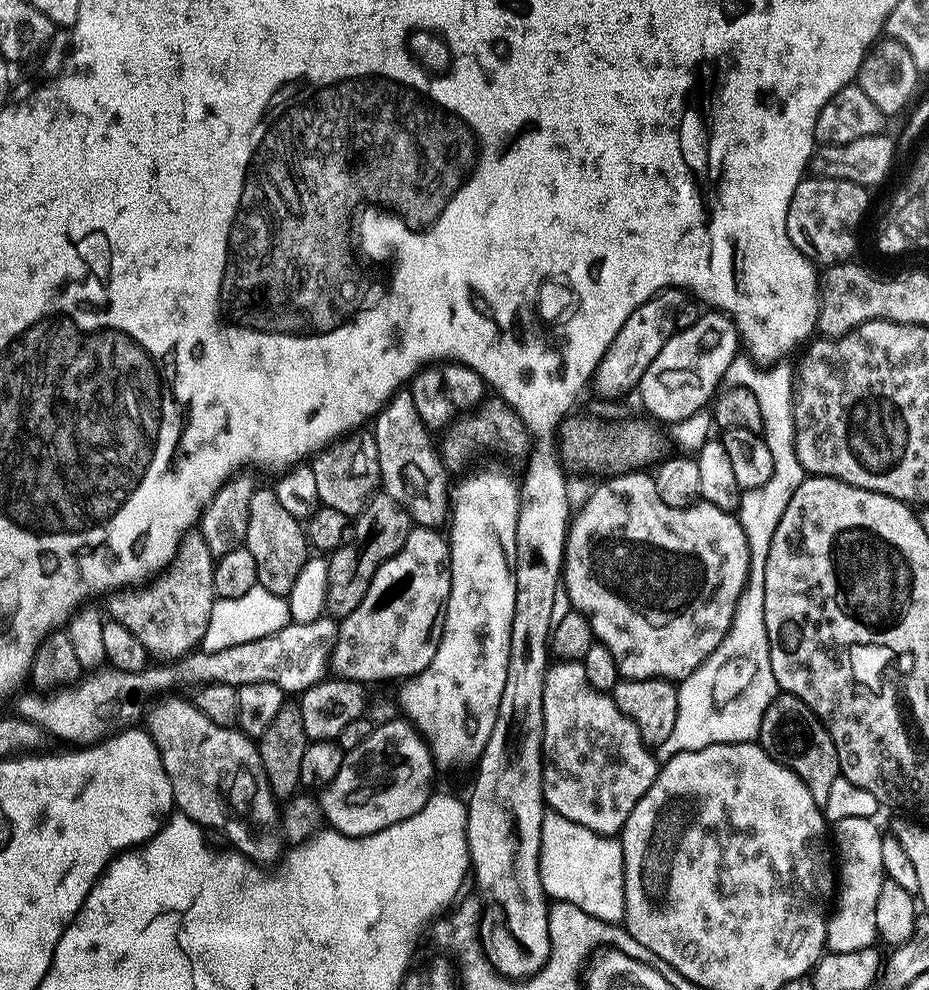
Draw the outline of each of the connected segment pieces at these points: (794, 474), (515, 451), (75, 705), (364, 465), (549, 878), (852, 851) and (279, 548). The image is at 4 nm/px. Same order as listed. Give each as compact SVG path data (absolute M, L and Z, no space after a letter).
M737 354L732 360L730 380L733 385L748 388L758 398L762 410L762 433L770 454L774 454L774 474L766 486L750 488L740 493L738 519L746 534L750 550L748 580L738 598L734 618L726 638L695 670L679 681L678 718L666 742L656 749L657 761L669 760L674 754L702 750L711 744L747 744L760 735L762 714L778 689L774 670L770 666L770 646L766 634L766 554L770 554L770 541L774 530L782 522L782 513L794 490L802 486L806 473L796 453L796 427L794 426L794 368L788 362L761 366L747 354Z
M485 398L475 406L474 410L461 411L459 415L443 429L442 435L444 435L444 437L442 437L441 440L439 437L438 440L440 459L444 461L444 467L452 474L456 474L456 472L460 471L460 473L463 473L465 471L463 468L467 464L468 459L470 459L479 448L489 448L492 452L502 452L508 456L523 457L530 447L530 437L526 426L518 418L516 411L509 407L507 402L499 398Z
M324 614L319 620L305 624L289 622L282 630L254 642L242 642L242 646L230 646L218 652L193 650L175 661L176 669L149 666L142 672L123 672L111 666L100 666L81 675L71 686L22 693L16 700L14 712L22 719L36 723L49 737L57 736L60 740L72 740L68 742L73 745L87 746L105 731L104 724L120 726L128 722L123 720L131 718L132 699L135 696L140 696L143 692L160 694L173 689L170 687L178 675L196 680L195 682L200 684L239 686L250 682L274 682L274 686L278 686L285 694L304 692L325 679L337 633L337 621Z
M353 430L332 441L327 448L321 448L311 457L310 463L314 470L314 479L318 485L318 501L323 507L338 510L349 518L359 516L364 505L372 499L374 493L381 487L380 467L378 466L378 446L375 435L371 431Z
M551 810L545 811L542 818L542 842L540 843L540 877L544 893L553 901L570 903L608 924L619 925L624 919L624 851L619 839L599 836L570 818Z
M842 818L835 821L830 836L838 857L838 891L834 896L834 911L827 917L827 951L850 954L866 950L877 943L874 910L886 879L882 866L884 836L873 818Z
M257 487L250 498L248 529L242 544L250 550L254 566L258 566L257 585L270 590L270 594L287 597L298 572L310 557L310 545L305 525L297 516L290 514L290 510L282 507L271 487Z

